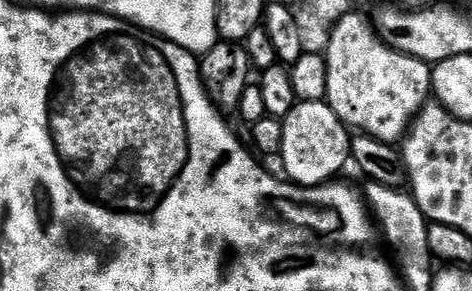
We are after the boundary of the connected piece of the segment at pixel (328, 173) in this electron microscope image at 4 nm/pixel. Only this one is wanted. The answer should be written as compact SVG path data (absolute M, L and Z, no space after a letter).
M301 101L292 108L287 117L283 118L284 134L279 160L284 160L284 169L288 172L289 182L311 187L322 185L333 180L332 177L344 164L350 161L350 129L341 121L340 117L324 101Z

